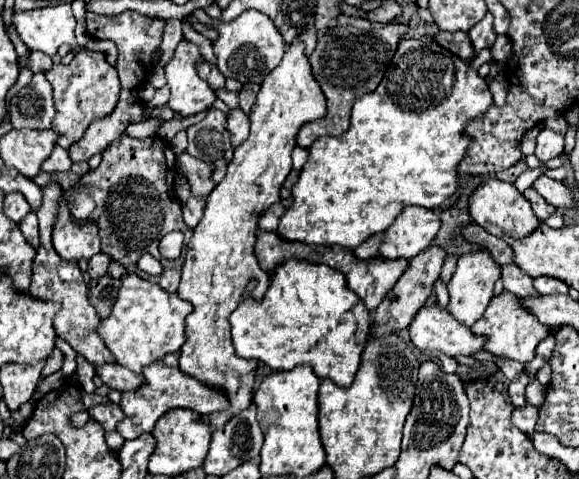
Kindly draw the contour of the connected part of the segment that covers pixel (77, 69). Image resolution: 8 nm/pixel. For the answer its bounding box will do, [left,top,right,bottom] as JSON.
[45,50,121,148]

